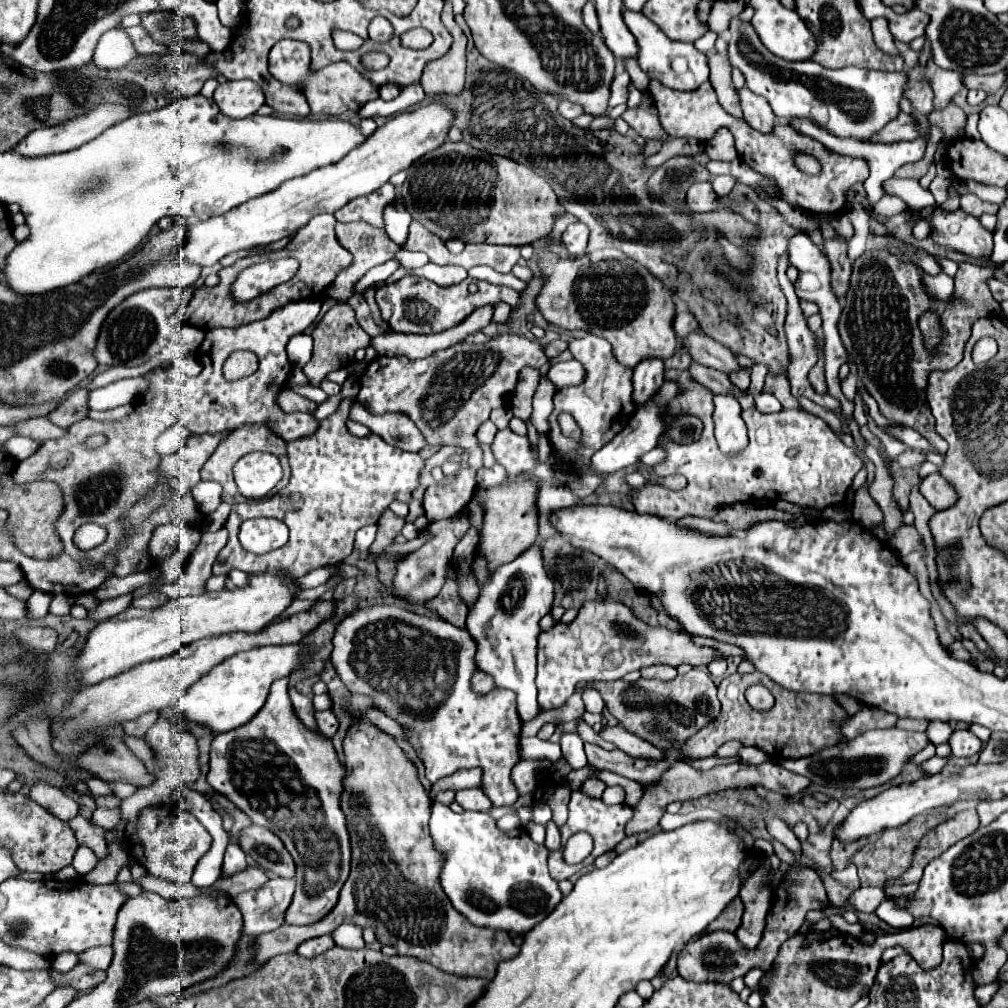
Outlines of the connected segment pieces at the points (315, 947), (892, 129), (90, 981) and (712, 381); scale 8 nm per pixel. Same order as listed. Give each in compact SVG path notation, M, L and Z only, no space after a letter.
M322 935L322 937L314 937L314 939L308 939L306 943L300 943L296 953L302 955L302 957L314 957L314 955L322 955L326 951L335 946L332 939L332 935Z
M898 113L898 117L886 123L884 131L880 131L874 139L870 139L870 143L896 143L896 141L906 141L906 139L916 139L920 135L922 131L916 125L914 117L908 113Z
M78 963L68 973L58 973L52 969L52 979L54 979L56 987L66 985L66 987L72 987L74 991L88 991L106 979L106 971L98 971L98 969L92 969L84 963Z
M690 363L688 371L690 371L690 375L692 375L698 383L706 385L706 387L708 387L710 391L714 391L714 393L728 393L728 389L730 389L730 393L736 395L736 397L744 395L744 391L738 391L738 389L732 387L732 383L728 381L726 373L714 371L714 369L710 369L710 367L702 367L700 363Z

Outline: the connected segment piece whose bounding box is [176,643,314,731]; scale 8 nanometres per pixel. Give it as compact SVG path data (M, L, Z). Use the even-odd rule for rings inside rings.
M306 643L280 645L280 647L256 647L244 653L238 653L218 667L204 675L198 683L190 687L190 691L176 703L178 711L196 723L208 725L214 731L232 731L244 723L248 723L266 703L270 685L282 677L290 677L302 665L308 665L312 647Z

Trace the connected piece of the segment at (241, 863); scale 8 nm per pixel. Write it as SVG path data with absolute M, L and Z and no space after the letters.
M230 841L228 847L226 847L226 853L224 853L224 867L222 867L222 877L230 877L234 873L240 873L248 867L246 863L246 857L244 857L244 851L240 849L238 843Z

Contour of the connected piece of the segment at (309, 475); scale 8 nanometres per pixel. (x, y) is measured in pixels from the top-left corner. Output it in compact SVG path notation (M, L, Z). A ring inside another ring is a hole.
M359 375L350 376L342 385L341 391L319 404L314 412L314 417L318 421L322 420L318 433L288 443L288 461L292 467L290 485L264 501L232 505L232 513L226 521L228 543L220 551L212 567L213 575L224 575L229 569L240 569L246 573L282 569L292 577L304 577L312 569L338 565L352 553L354 533L360 527L378 523L382 511L392 501L408 503L412 499L412 491L418 487L420 469L424 467L422 457L418 453L408 453L392 447L378 435L362 439L346 429L344 421L348 419L352 399L345 398L355 398L359 389ZM250 517L274 517L284 521L290 527L288 545L266 555L244 551L236 535L242 521Z

